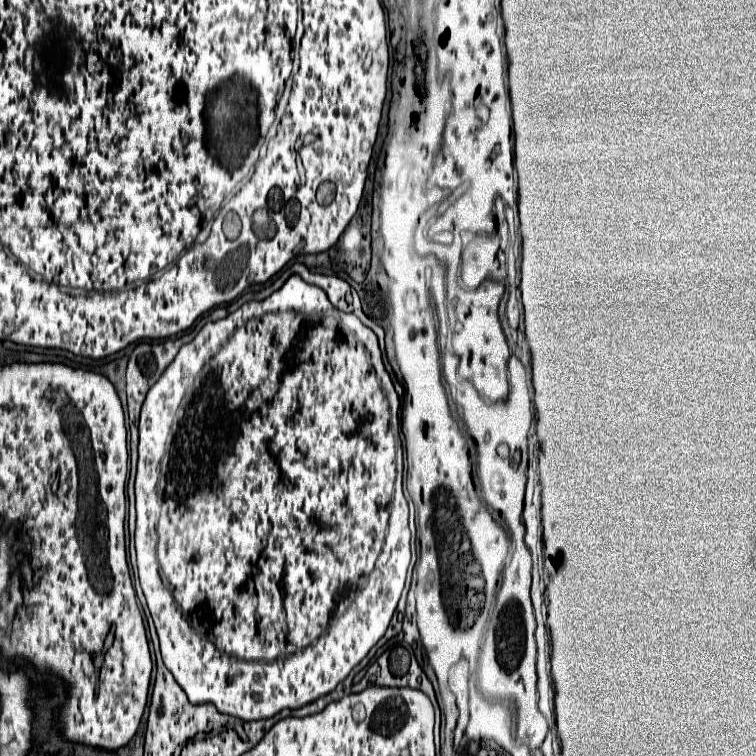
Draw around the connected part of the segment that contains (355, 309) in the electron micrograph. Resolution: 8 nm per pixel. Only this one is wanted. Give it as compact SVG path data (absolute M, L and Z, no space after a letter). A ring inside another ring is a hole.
M294 263L294 265L291 265L289 268L283 270L280 276L268 287L262 287L260 290L254 292L246 292L238 299L233 301L233 303L227 307L229 313L238 310L244 303L248 301L261 301L266 297L269 297L274 291L280 289L280 287L282 287L282 285L292 274L298 274L300 277L302 277L302 279L304 279L304 281L308 281L308 283L312 283L312 285L318 285L320 289L324 289L324 291L326 291L326 295L328 295L328 299L330 299L330 303L332 303L336 309L340 309L340 311L346 313L355 314L365 326L369 327L376 334L382 352L385 368L389 372L394 384L394 388L402 402L404 398L404 388L399 381L395 379L395 376L391 371L390 363L387 359L385 351L384 329L363 312L360 297L358 296L357 292L350 287L346 281L344 281L344 279L330 277L330 275L318 275L318 273L312 273L312 271L308 271L308 267L306 267L304 263ZM350 291L352 292L354 299L351 304L348 304L346 303L346 295L348 295Z

